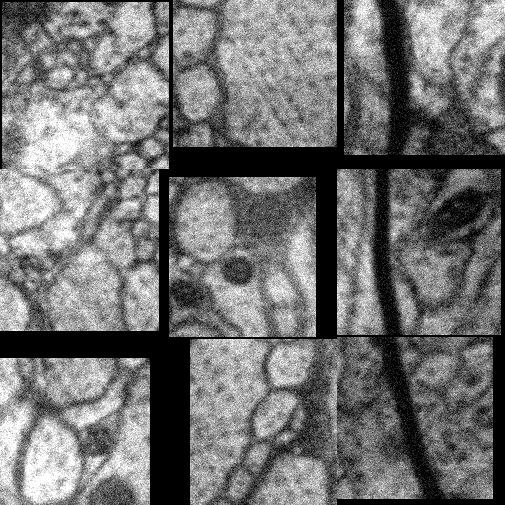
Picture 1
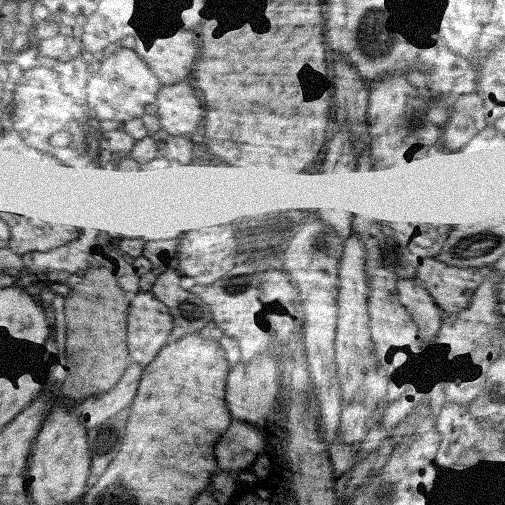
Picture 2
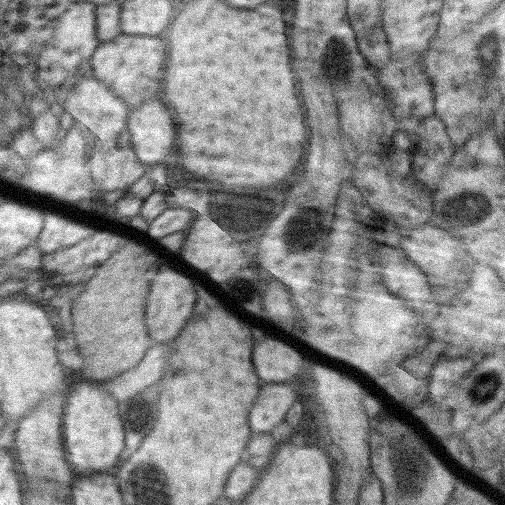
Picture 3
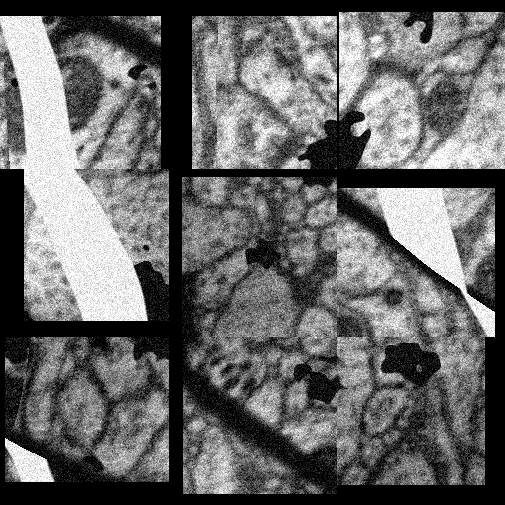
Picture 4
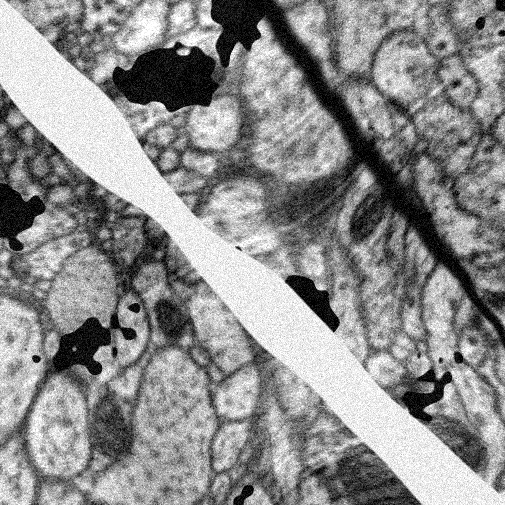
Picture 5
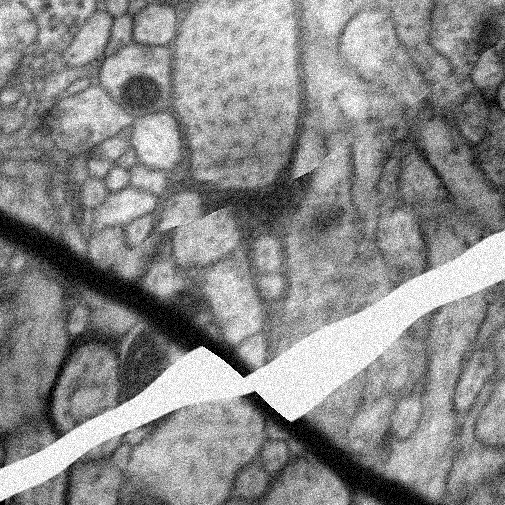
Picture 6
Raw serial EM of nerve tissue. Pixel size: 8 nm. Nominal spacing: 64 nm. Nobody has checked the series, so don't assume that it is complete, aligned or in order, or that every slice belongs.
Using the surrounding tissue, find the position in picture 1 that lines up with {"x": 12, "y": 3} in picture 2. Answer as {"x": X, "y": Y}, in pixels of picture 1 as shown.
{"x": 18, "y": 36}

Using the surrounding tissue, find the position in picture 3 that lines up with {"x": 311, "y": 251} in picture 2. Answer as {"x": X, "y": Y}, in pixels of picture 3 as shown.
{"x": 288, "y": 241}

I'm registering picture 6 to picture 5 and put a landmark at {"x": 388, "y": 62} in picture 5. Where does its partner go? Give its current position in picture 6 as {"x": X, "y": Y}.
{"x": 354, "y": 44}

